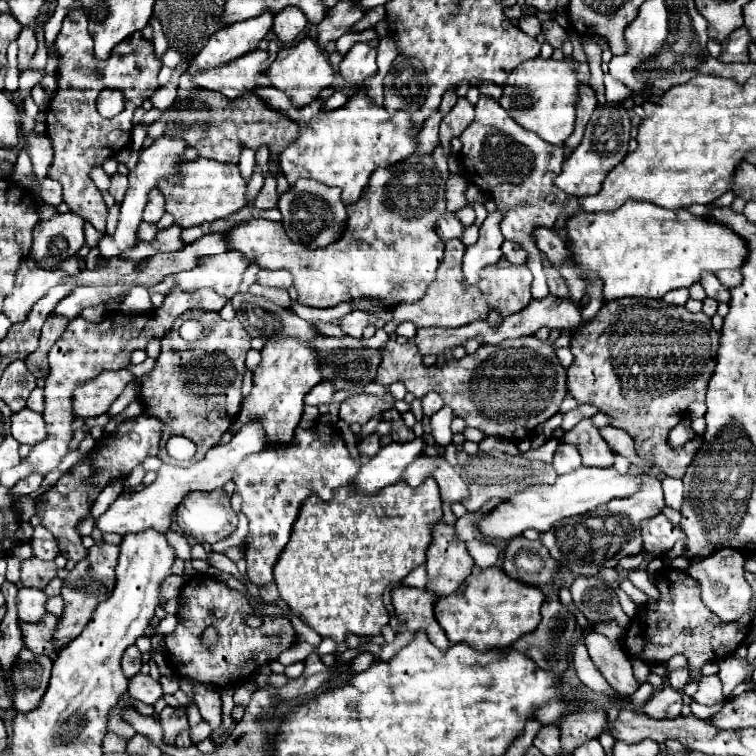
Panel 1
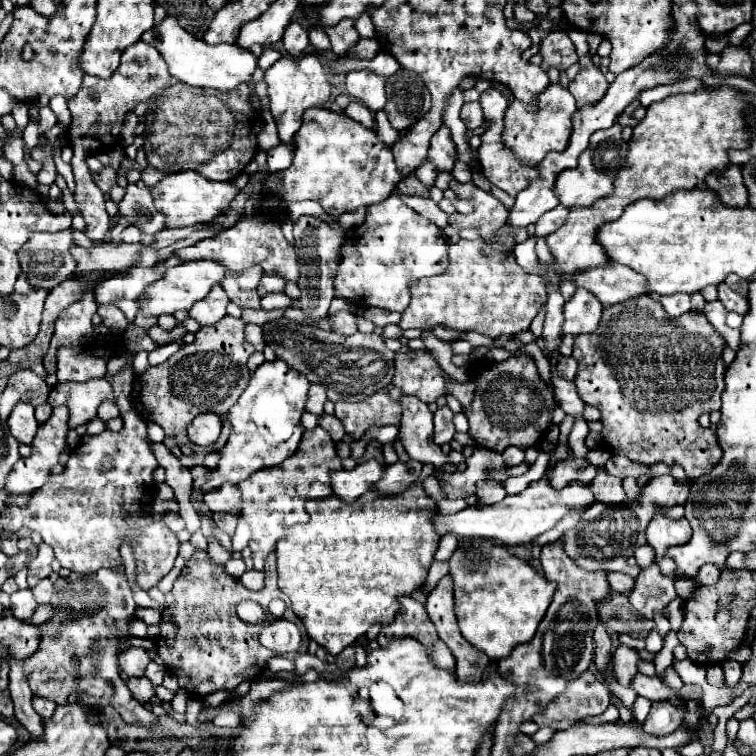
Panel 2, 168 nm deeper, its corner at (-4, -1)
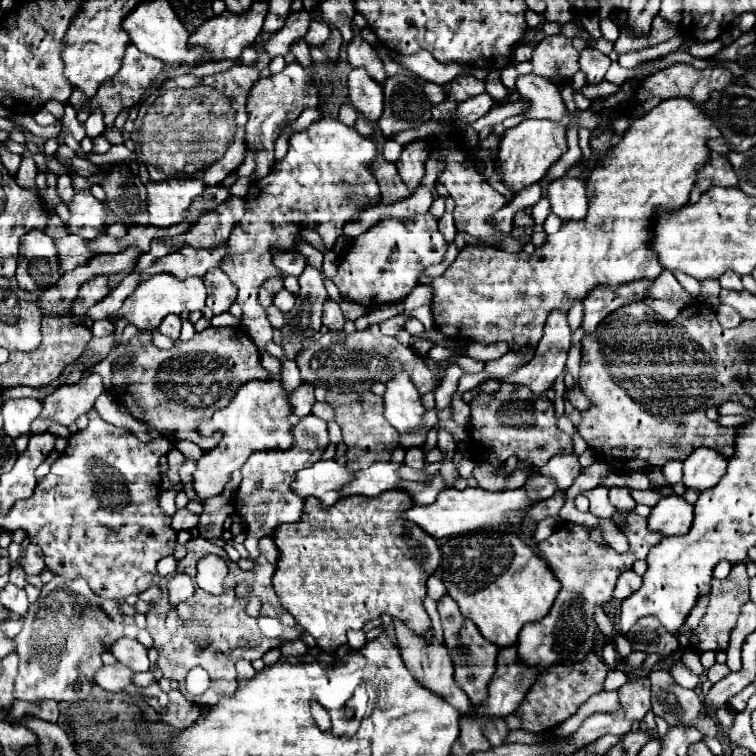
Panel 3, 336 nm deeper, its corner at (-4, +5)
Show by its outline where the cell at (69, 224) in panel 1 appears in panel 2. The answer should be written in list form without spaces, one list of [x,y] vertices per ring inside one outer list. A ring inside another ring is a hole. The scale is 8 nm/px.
[[[72,231],[34,233],[18,251],[22,273],[36,289],[54,289],[74,275],[74,259],[70,255]]]

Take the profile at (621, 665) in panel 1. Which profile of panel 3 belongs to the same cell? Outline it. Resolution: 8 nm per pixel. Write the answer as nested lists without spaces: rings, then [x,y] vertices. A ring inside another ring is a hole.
[[[650,671],[652,683],[652,711],[668,725],[696,725],[704,735],[720,737],[718,723],[714,719],[698,719],[702,701],[696,691],[680,687],[668,671]]]

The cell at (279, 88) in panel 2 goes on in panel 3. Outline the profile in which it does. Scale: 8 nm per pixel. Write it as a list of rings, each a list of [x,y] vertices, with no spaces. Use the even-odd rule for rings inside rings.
[[[286,63],[286,67],[276,73],[262,77],[256,81],[252,95],[248,95],[246,109],[248,109],[248,125],[246,125],[246,145],[248,149],[256,151],[256,171],[252,173],[252,179],[262,179],[270,173],[274,165],[274,141],[276,133],[280,133],[280,127],[288,121],[294,121],[306,107],[318,107],[320,103],[320,91],[314,81],[310,81],[310,67],[302,67],[298,63]]]

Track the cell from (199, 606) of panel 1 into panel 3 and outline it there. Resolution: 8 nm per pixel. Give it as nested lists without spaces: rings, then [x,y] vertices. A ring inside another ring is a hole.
[[[196,589],[194,597],[178,603],[174,609],[178,611],[184,629],[180,629],[176,635],[170,635],[164,629],[164,611],[170,611],[172,605],[166,601],[168,593],[162,595],[162,599],[156,603],[156,609],[146,615],[148,631],[152,633],[154,647],[160,653],[158,667],[164,671],[164,677],[170,677],[180,683],[180,691],[186,693],[186,675],[192,667],[200,665],[208,671],[212,685],[204,695],[190,695],[188,699],[198,705],[216,705],[224,695],[234,695],[236,691],[236,677],[234,667],[240,659],[254,661],[260,659],[266,651],[280,647],[284,639],[268,639],[260,633],[256,619],[246,613],[246,599],[236,599],[232,591],[226,591],[222,595],[210,595],[202,589]]]

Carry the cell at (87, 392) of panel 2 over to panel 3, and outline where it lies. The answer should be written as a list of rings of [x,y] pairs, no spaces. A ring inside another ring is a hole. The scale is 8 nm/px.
[[[90,373],[74,385],[56,387],[42,401],[42,417],[52,417],[60,425],[72,425],[80,415],[88,413],[94,407],[98,395],[104,393],[102,377],[98,373]]]

